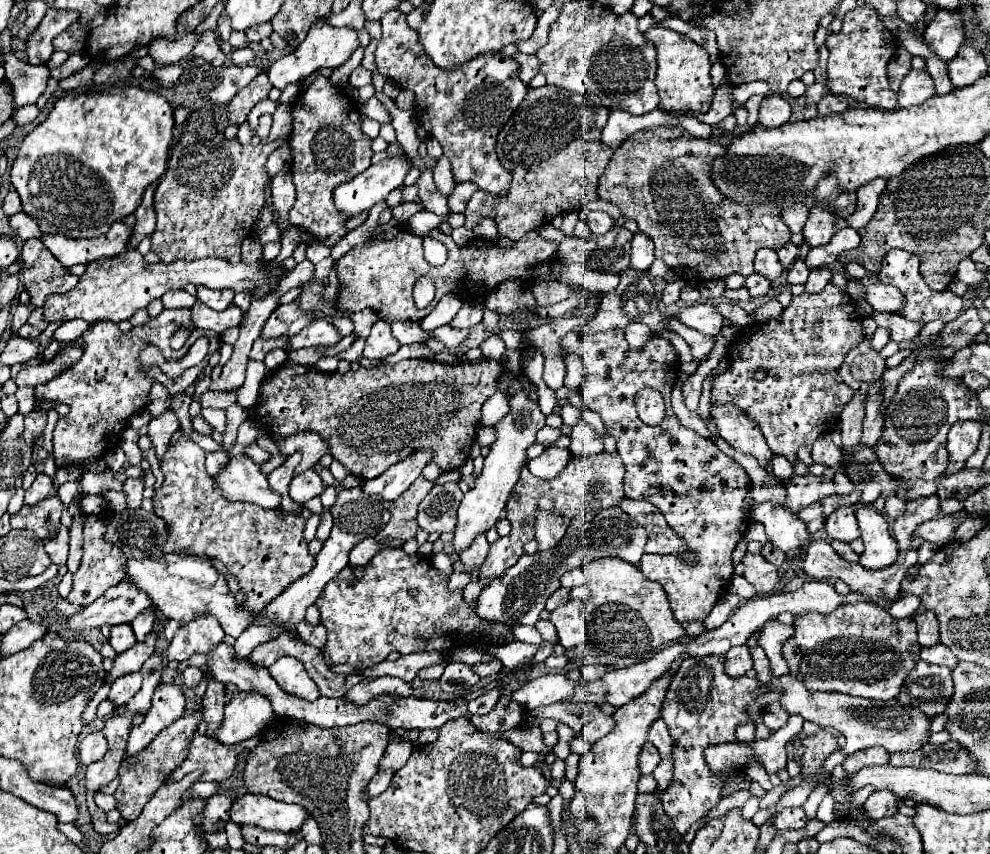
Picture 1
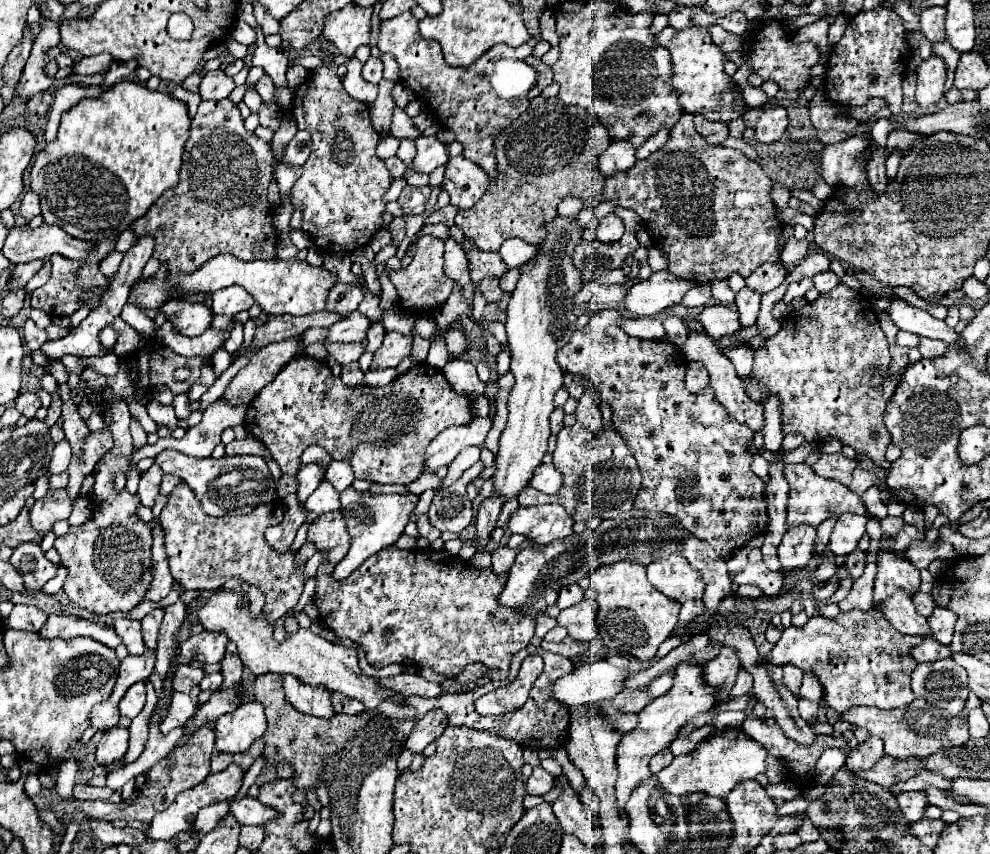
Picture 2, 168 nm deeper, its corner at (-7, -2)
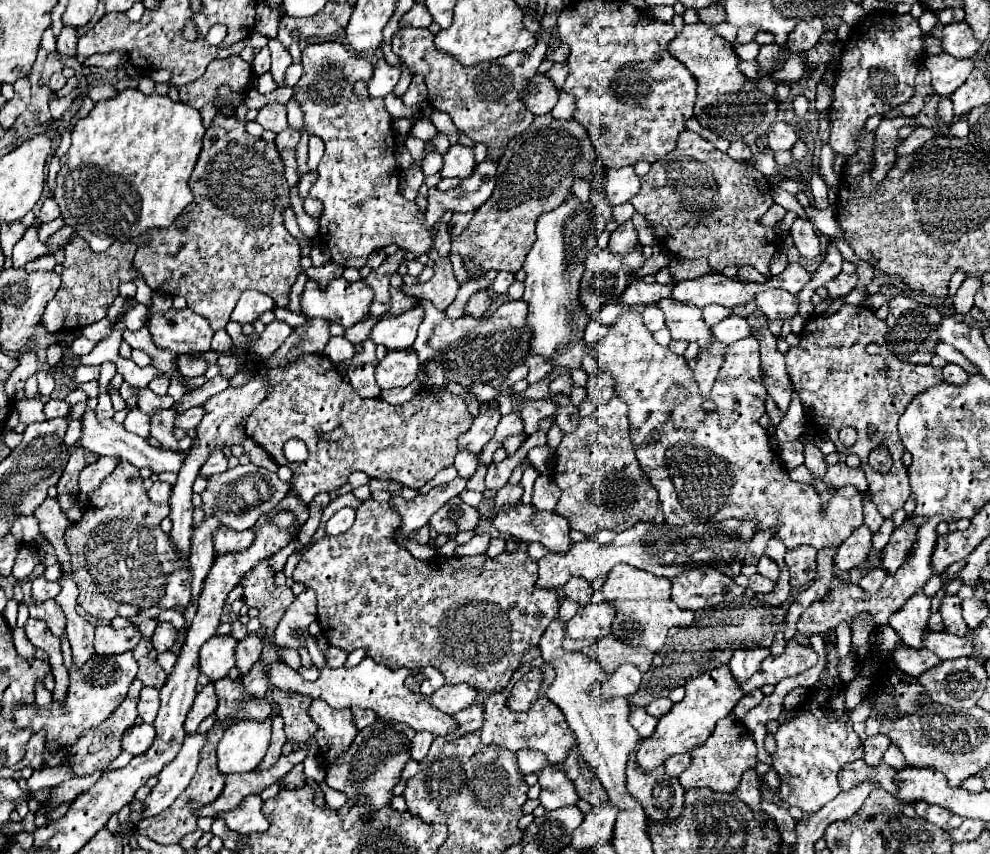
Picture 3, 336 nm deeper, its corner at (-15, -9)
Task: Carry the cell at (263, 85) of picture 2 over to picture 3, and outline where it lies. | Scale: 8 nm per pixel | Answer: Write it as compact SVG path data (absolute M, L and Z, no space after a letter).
M270 72L262 74L262 76L260 76L260 80L258 80L258 86L256 86L256 90L258 90L260 94L270 94L274 88L278 88L278 86L276 86L276 82L274 82L272 74L270 74Z

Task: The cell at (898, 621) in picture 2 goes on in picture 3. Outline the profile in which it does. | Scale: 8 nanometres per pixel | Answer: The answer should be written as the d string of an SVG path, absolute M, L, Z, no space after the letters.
M926 630L922 644L924 644L924 648L932 650L942 660L952 660L952 658L960 658L960 656L974 656L974 648L972 648L972 642L968 636L956 638L954 634Z

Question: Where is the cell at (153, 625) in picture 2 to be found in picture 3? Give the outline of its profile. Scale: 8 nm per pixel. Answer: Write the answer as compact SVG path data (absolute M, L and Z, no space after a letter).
M160 622L156 626L156 632L152 636L152 646L154 650L160 654L164 650L168 650L172 644L176 642L176 628L170 622Z

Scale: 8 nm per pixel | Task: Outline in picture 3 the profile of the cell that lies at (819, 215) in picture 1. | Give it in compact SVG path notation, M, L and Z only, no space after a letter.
M964 118L956 120L950 124L950 136L958 138L966 138L970 132L968 122Z

